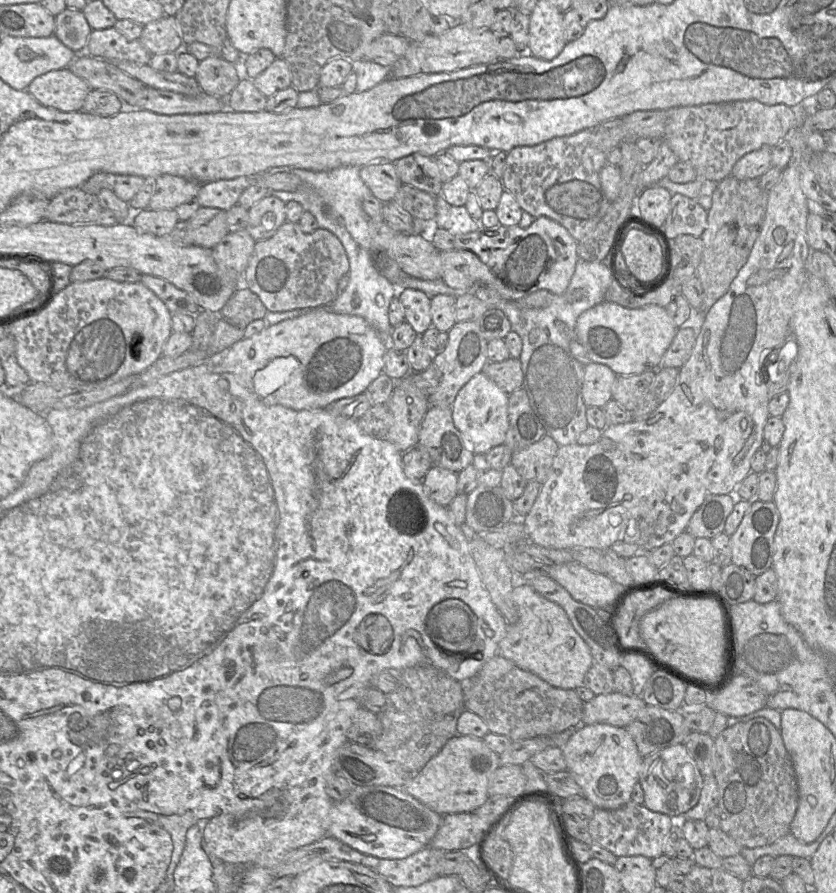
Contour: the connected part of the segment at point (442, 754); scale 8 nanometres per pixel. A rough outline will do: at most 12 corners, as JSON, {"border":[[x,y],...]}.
{"border":[[456,735],[403,789],[440,815],[489,798],[500,756]]}

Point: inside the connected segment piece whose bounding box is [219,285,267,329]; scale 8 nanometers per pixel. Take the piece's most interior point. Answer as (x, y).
(244, 306)

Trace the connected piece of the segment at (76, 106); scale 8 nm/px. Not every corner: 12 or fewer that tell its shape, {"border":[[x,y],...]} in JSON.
{"border":[[68,68],[32,80],[42,105],[80,111],[92,89]]}

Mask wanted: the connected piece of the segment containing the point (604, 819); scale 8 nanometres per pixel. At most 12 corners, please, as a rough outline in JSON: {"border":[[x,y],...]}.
{"border":[[630,800],[596,808],[593,843],[617,857],[663,854],[670,816]]}

